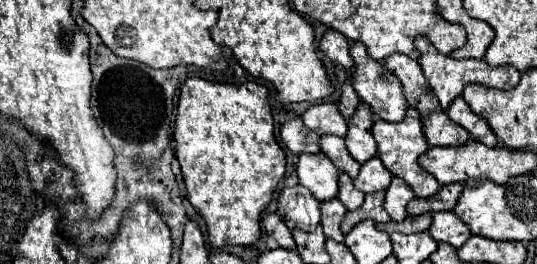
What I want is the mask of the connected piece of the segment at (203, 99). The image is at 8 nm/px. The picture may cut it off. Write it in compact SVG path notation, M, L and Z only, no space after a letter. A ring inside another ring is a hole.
M187 78L181 86L177 102L177 120L173 130L175 158L179 160L187 198L207 224L207 240L213 248L227 244L251 246L261 236L259 218L271 202L277 184L285 174L285 154L273 136L273 118L269 108L269 92L259 82L215 84L203 78Z

